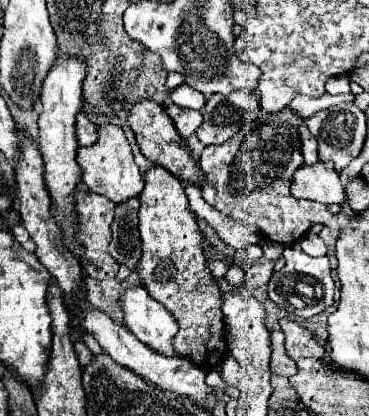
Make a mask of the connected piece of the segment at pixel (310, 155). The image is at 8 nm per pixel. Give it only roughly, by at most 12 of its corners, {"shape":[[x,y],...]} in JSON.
{"shape":[[306,119],[299,126],[305,164],[319,162],[317,140],[309,132]]}

